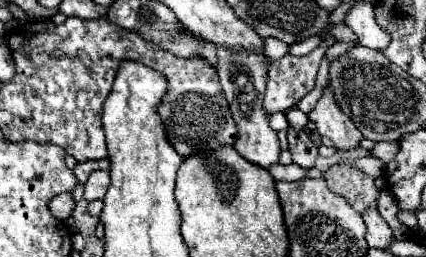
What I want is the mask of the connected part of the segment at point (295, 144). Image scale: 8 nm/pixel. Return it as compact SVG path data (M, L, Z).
M288 129L288 143L290 143L290 153L296 165L304 169L312 169L314 161L318 157L318 147L312 143L310 135L304 129Z

